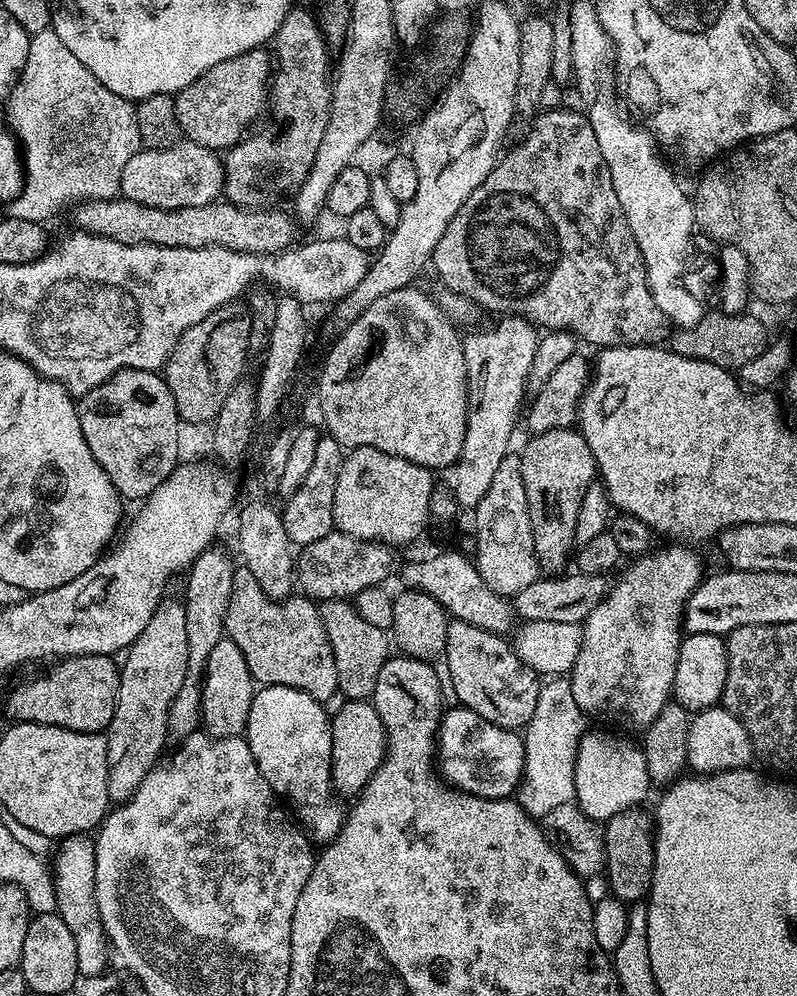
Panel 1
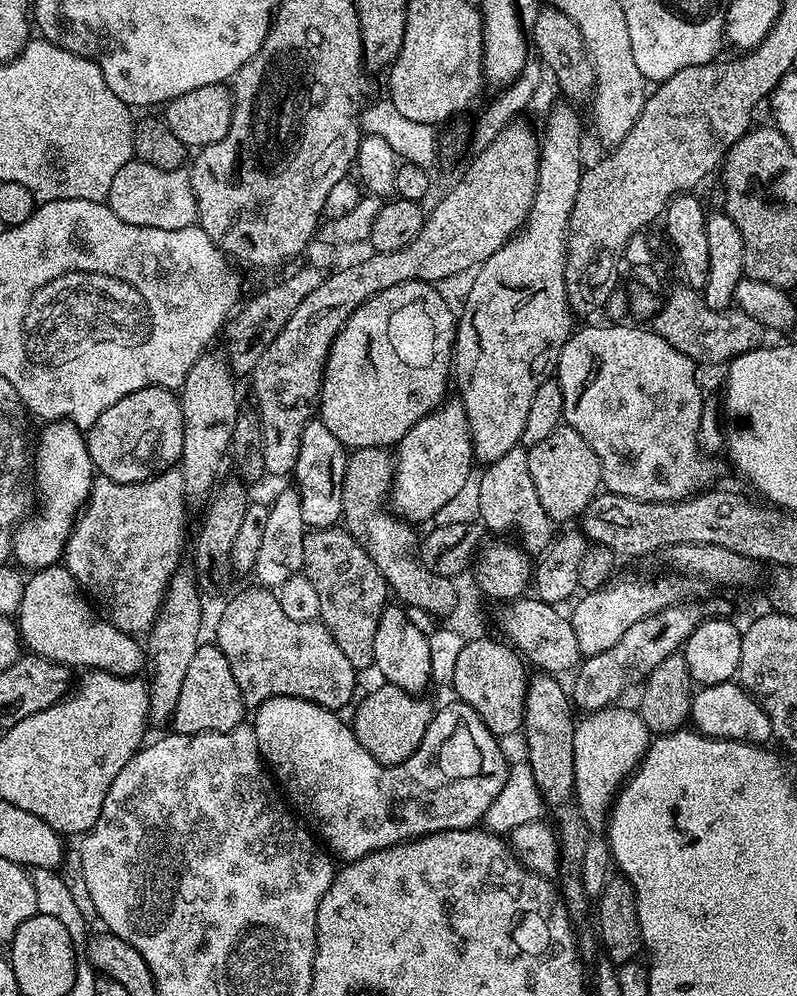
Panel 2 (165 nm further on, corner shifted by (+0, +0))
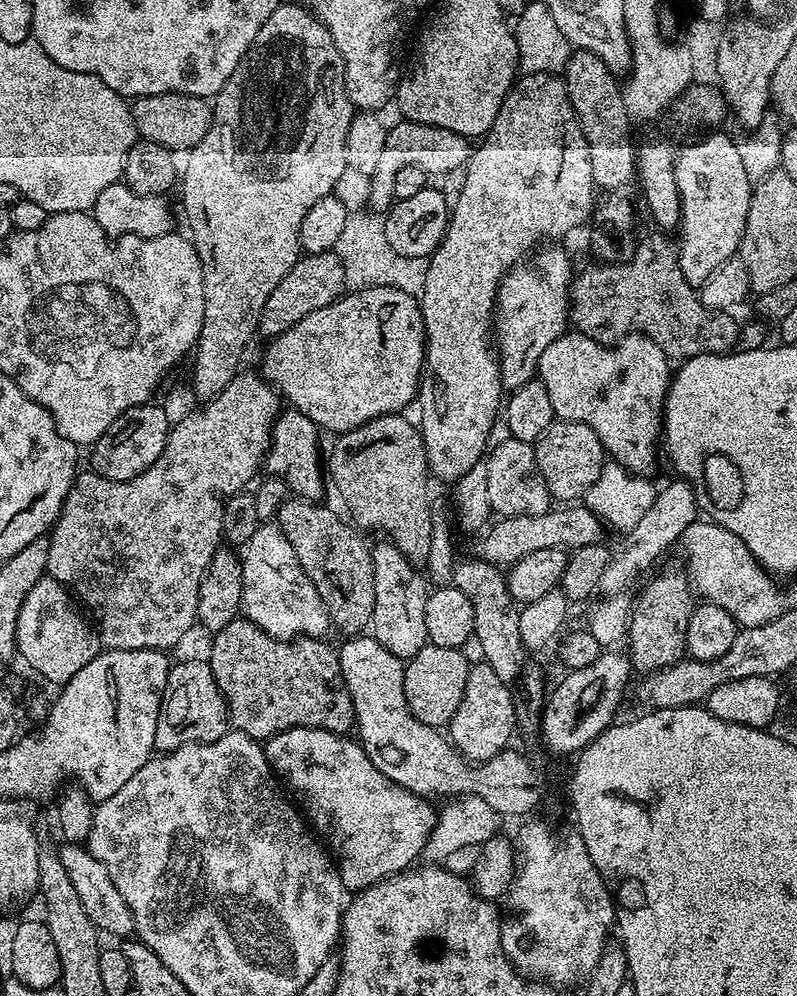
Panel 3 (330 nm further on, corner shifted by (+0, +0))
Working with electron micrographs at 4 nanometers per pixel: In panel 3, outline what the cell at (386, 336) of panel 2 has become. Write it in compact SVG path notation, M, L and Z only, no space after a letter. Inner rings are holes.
M391 284L378 286L377 288L357 288L335 300L332 304L322 306L322 310L314 310L302 318L290 330L286 330L280 336L271 337L267 341L268 349L264 352L264 361L261 362L259 371L278 389L281 397L291 407L298 409L306 418L316 423L317 428L325 433L339 434L349 432L366 422L370 422L379 416L390 416L405 411L408 403L417 399L420 391L422 373L426 367L426 335L424 332L424 318L420 309L420 301L413 293L404 292L400 288L394 288Z

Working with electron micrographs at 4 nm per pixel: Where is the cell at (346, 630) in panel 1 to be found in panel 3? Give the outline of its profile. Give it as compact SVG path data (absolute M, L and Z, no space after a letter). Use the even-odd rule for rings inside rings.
M289 498L280 507L278 523L290 546L294 546L302 570L310 578L310 582L314 582L328 611L331 627L335 631L337 628L338 631L345 632L343 635L349 638L363 633L372 622L374 562L370 544L341 516L334 509L327 508L324 502Z

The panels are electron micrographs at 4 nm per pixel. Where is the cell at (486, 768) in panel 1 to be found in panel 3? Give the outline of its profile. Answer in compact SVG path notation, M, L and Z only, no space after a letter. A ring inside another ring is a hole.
M291 728L271 736L263 750L273 773L300 795L299 803L302 808L304 803L303 811L311 827L326 841L345 889L359 890L413 867L434 830L438 812L428 805L431 803L425 797L404 789L382 774L364 752L362 744L348 739L352 738L321 728Z

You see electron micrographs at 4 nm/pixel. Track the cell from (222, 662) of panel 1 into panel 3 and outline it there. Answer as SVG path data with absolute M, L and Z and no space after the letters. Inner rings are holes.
M207 659L184 660L168 669L166 686L160 695L158 726L154 730L154 749L157 753L173 752L183 744L205 744L222 738L230 730L228 707L214 682L212 667Z

